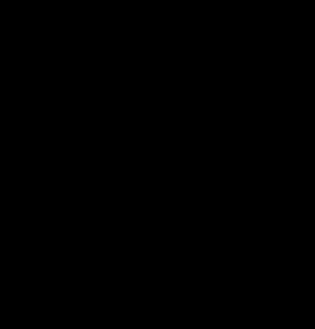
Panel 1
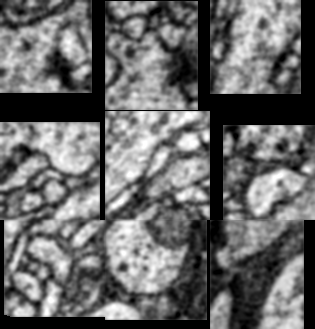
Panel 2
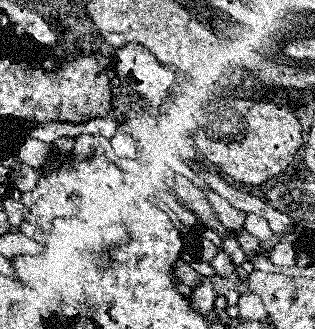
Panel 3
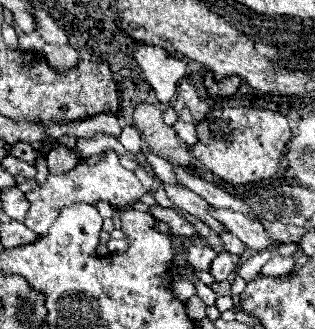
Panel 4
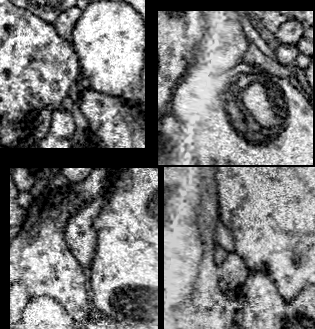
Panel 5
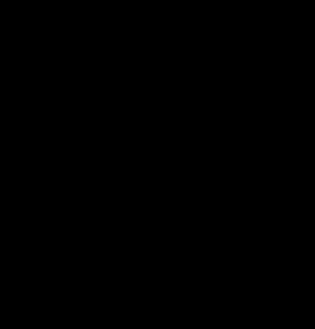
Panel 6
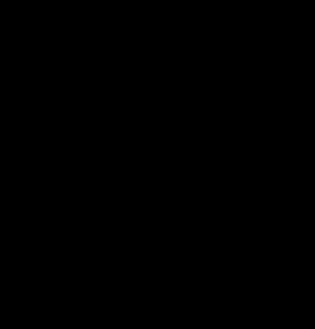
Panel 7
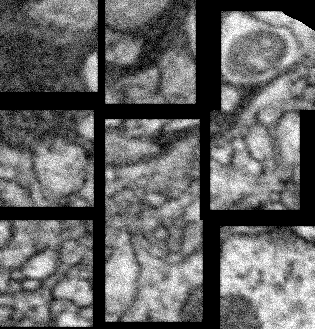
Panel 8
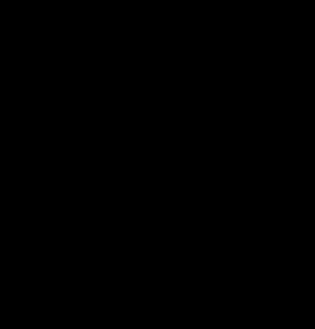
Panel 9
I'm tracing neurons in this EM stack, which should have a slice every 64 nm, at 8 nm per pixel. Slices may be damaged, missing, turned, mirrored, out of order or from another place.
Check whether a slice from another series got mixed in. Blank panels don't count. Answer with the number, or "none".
5

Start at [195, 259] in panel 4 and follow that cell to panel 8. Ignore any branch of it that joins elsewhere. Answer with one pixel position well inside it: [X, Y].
[243, 161]

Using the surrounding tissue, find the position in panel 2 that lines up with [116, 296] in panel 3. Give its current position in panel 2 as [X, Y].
[21, 68]

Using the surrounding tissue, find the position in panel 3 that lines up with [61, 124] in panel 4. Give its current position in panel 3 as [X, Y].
[54, 131]

